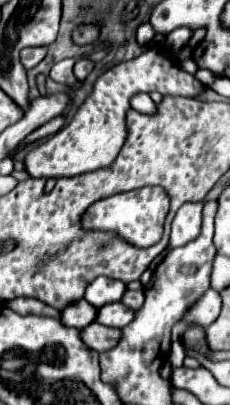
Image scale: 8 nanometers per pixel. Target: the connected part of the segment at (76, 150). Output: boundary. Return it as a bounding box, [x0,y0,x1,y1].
[24,47,204,179]

